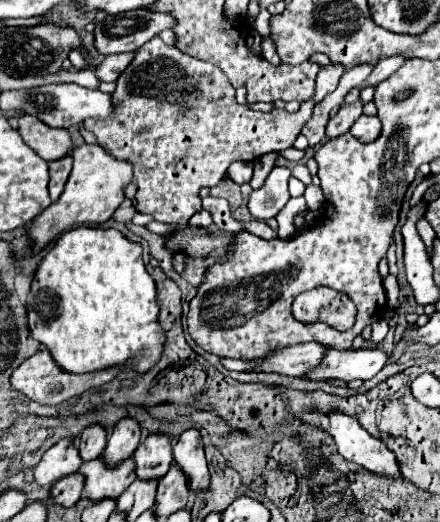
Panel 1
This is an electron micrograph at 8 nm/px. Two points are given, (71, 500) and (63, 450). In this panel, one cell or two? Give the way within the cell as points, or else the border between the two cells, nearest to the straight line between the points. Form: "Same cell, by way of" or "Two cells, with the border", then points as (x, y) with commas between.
Two cells, with the border (50, 487), (54, 483), (57, 483), (59, 480), (62, 480), (65, 476), (70, 476), (71, 474), (78, 473)

